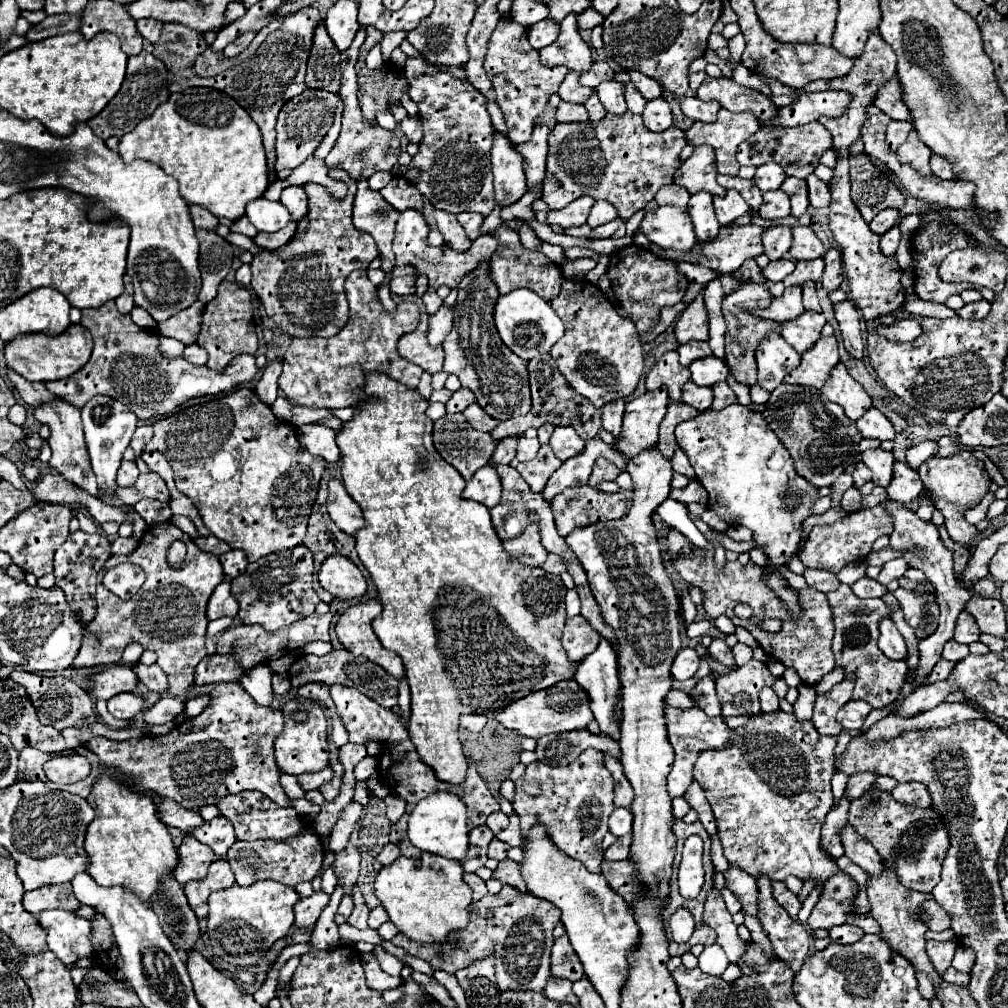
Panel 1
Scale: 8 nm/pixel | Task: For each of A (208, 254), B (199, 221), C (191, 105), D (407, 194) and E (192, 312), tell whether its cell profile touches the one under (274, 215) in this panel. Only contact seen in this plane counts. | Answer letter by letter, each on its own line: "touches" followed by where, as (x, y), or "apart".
A: apart
B: apart
C: touches (248, 202)
D: apart
E: apart

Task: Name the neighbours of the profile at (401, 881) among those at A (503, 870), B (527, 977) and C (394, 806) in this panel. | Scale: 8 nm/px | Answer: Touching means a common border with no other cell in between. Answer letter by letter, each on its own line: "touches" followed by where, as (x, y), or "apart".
A: apart
B: touches (420, 941)
C: apart

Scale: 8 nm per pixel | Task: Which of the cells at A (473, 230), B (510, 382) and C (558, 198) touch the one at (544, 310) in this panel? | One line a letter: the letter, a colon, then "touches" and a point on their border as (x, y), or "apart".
A: apart
B: touches (500, 335)
C: apart

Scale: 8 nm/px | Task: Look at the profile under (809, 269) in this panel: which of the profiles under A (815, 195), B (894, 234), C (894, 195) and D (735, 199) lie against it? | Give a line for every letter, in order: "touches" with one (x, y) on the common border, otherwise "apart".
A: apart
B: apart
C: apart
D: apart

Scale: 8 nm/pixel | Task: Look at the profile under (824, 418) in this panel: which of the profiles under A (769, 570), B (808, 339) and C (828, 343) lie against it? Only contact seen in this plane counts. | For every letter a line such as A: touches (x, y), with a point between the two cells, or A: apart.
A: touches (788, 452)
B: apart
C: touches (802, 384)

